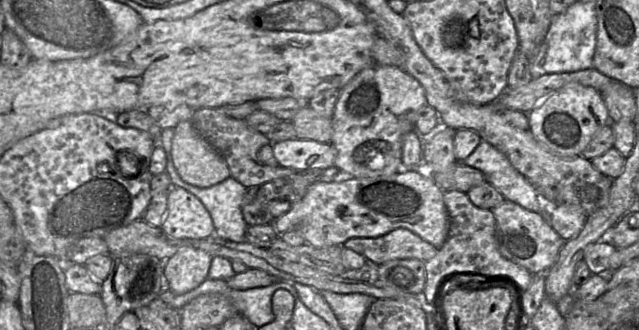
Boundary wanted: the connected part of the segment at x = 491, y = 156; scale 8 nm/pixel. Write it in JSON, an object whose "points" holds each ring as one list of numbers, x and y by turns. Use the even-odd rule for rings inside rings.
{"points":[[481,140,477,148,462,162,479,169,485,175,486,181,492,184,505,200,540,213,548,221,551,207,543,203,533,185,513,167,507,156,493,145]]}

